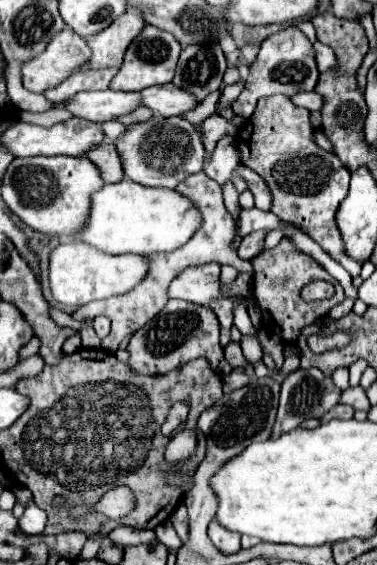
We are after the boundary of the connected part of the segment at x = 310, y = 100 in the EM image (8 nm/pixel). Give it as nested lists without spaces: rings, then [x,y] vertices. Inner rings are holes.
[[[310,91],[310,93],[298,93],[296,97],[290,97],[290,101],[296,105],[296,107],[304,107],[304,109],[308,109],[308,111],[318,111],[322,105],[322,101],[318,99],[318,95],[314,93],[314,91]]]

